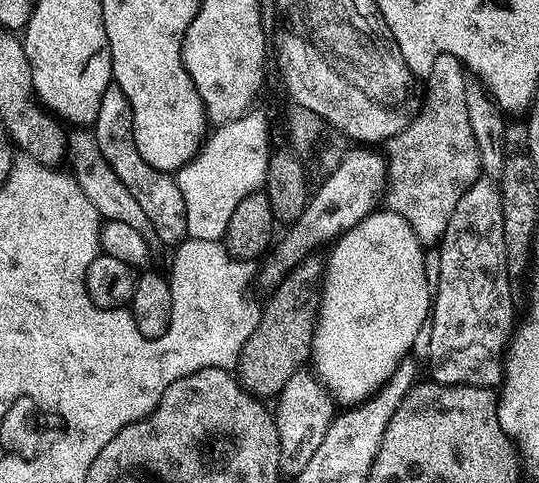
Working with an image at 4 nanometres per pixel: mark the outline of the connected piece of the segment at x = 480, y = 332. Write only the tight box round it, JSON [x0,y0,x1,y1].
[427,84,515,389]

